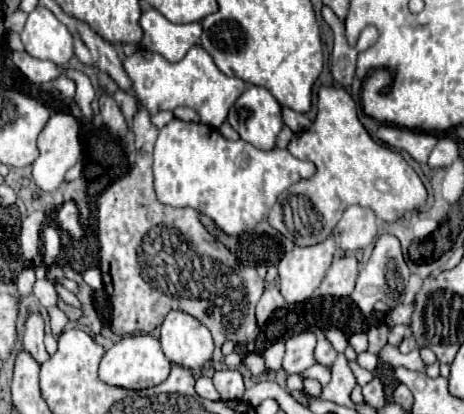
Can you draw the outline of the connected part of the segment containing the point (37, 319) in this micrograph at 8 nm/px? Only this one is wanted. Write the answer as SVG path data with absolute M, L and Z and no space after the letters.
M39 313L35 315L29 315L27 323L25 323L25 337L23 337L23 345L25 345L25 351L37 361L37 363L45 363L49 359L47 351L45 351L45 345L43 345L43 319Z

